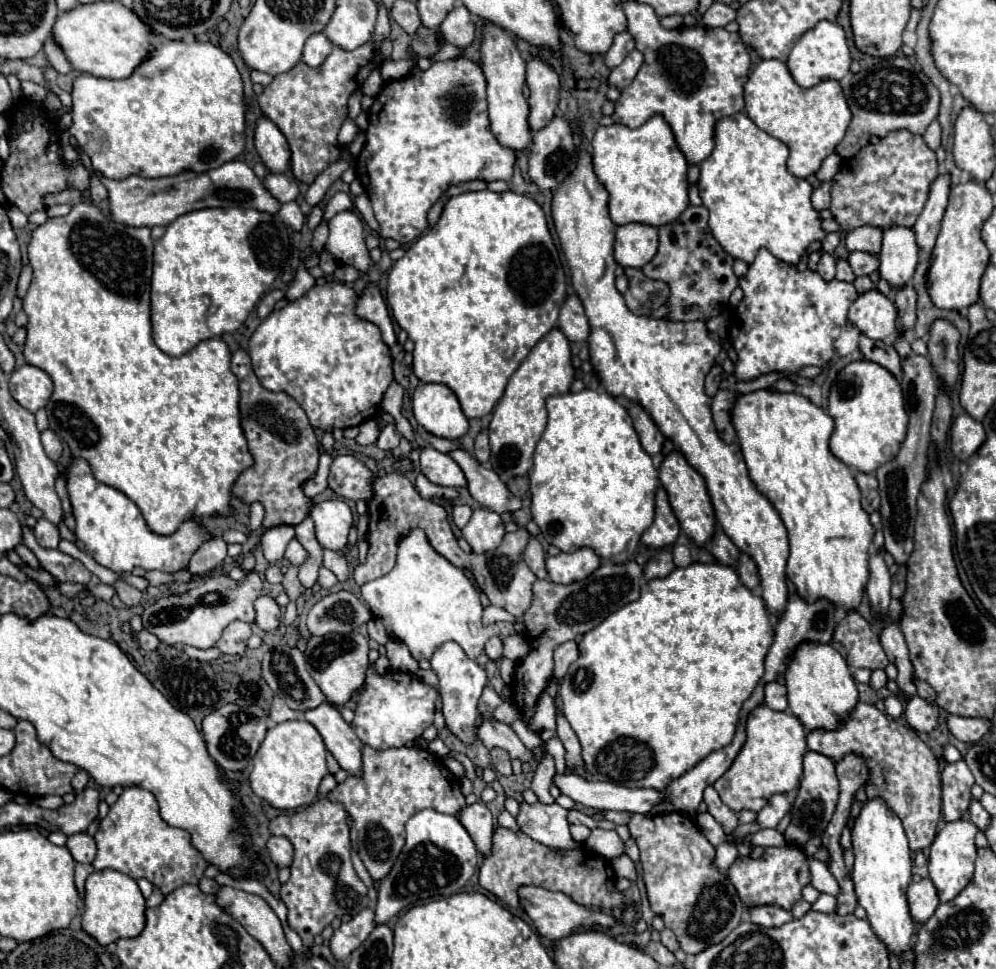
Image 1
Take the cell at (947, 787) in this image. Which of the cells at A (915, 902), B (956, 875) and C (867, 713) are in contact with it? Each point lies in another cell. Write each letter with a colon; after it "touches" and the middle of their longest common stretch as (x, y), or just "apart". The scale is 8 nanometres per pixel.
A: apart
B: touches (952, 821)
C: touches (940, 793)

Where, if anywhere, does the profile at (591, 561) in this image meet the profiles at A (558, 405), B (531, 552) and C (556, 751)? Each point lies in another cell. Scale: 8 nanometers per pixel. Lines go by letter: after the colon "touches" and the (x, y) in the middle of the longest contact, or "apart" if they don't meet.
A: touches (585, 546)
B: touches (546, 568)
C: apart

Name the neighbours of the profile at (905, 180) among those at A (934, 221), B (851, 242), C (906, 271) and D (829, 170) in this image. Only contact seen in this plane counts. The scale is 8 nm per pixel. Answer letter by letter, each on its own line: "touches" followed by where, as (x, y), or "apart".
A: touches (926, 199)
B: touches (863, 226)
C: touches (897, 226)
D: touches (837, 170)

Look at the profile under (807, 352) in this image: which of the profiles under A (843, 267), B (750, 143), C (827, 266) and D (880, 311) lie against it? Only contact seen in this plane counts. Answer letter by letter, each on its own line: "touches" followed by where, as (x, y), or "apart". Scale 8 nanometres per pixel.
A: touches (842, 280)
B: touches (774, 256)
C: touches (822, 276)
D: touches (848, 308)

